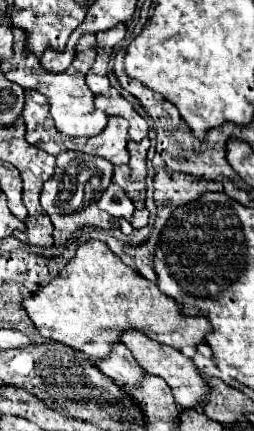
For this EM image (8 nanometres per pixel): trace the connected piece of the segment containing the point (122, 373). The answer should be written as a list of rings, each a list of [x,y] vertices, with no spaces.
[[[116,343],[106,359],[88,359],[88,361],[94,367],[98,367],[106,377],[110,377],[126,387],[136,387],[144,373],[142,367],[138,367],[132,353],[122,343]]]

